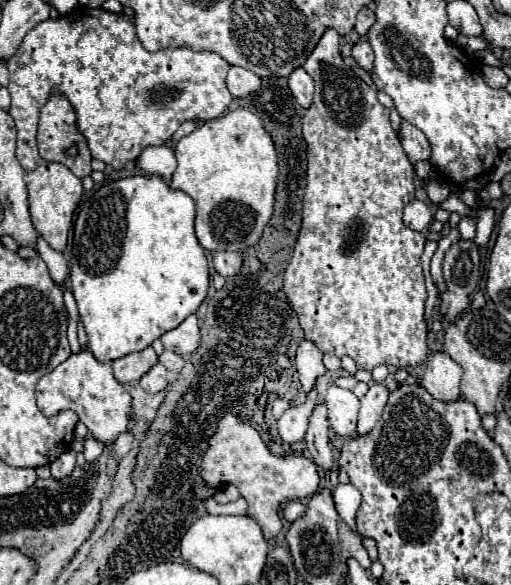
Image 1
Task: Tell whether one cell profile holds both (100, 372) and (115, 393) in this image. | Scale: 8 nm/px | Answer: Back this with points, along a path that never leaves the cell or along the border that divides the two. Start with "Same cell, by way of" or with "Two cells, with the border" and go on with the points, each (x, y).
Same cell, by way of (109, 386)

